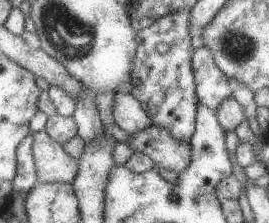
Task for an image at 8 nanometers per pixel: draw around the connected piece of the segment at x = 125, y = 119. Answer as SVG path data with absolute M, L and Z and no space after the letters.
M131 90L115 94L113 114L115 122L131 136L137 135L143 129L149 129L154 124L145 103L137 99Z

